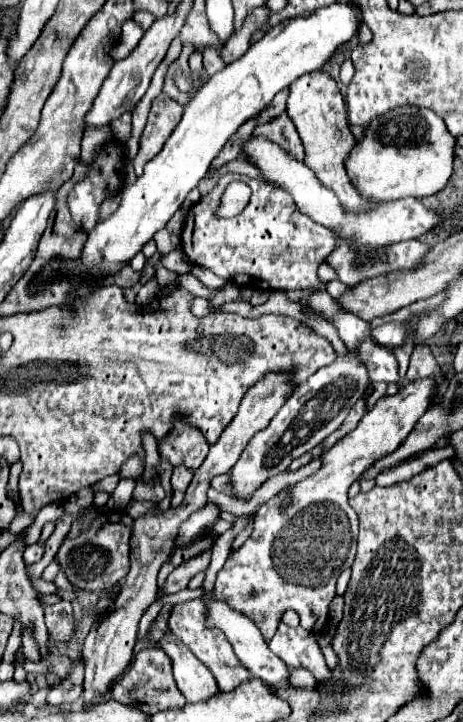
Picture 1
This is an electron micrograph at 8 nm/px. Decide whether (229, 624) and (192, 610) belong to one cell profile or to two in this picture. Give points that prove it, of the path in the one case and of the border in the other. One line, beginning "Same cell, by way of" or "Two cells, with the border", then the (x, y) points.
Two cells, with the border (202, 598), (204, 624), (225, 634), (228, 642), (232, 645), (236, 658), (247, 669), (248, 674), (251, 674), (251, 678)

